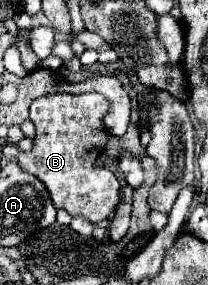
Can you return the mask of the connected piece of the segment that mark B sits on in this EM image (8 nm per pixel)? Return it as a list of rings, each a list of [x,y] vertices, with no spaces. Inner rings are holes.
[[[58,93],[32,101],[30,119],[36,125],[36,139],[32,151],[18,157],[18,165],[46,185],[56,209],[66,209],[72,217],[80,215],[92,223],[108,219],[120,201],[120,185],[114,173],[94,165],[108,135],[102,123],[104,113],[108,113],[108,99],[98,93]]]

